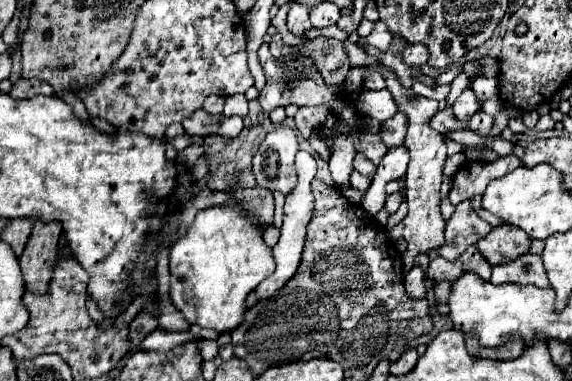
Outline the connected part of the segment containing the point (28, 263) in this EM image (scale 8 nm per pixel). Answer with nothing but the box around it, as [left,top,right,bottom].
[19,220,61,294]

